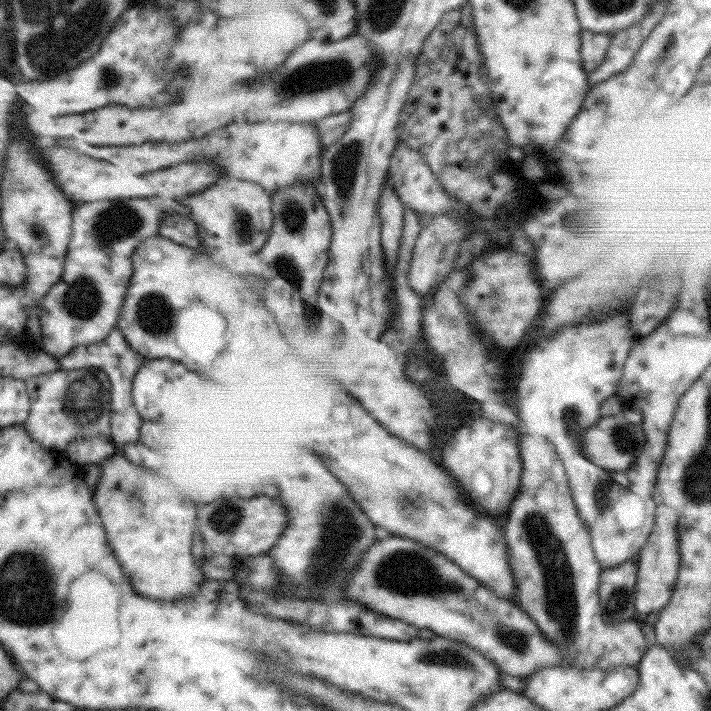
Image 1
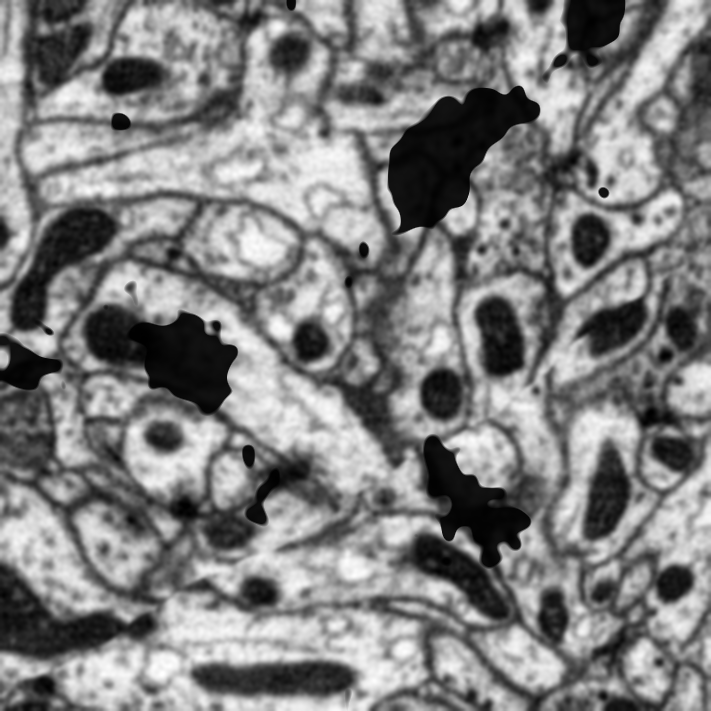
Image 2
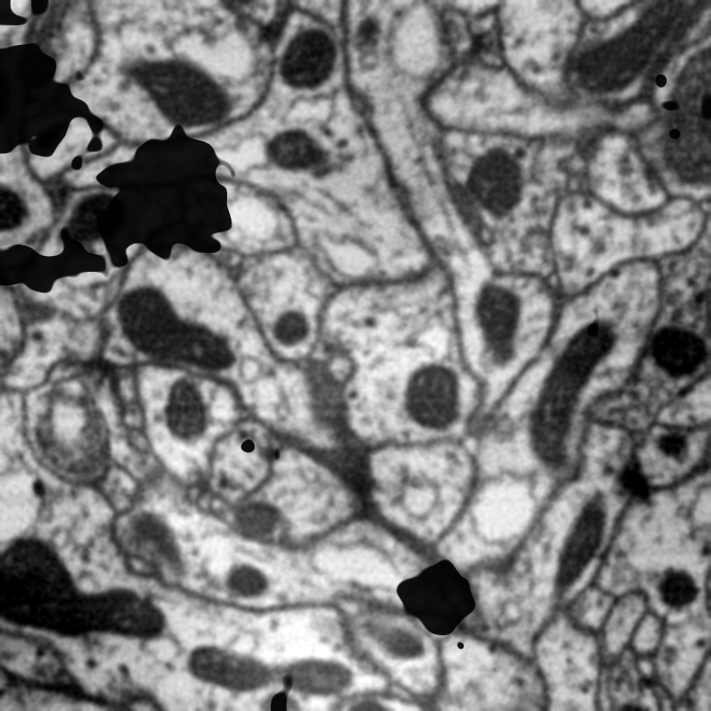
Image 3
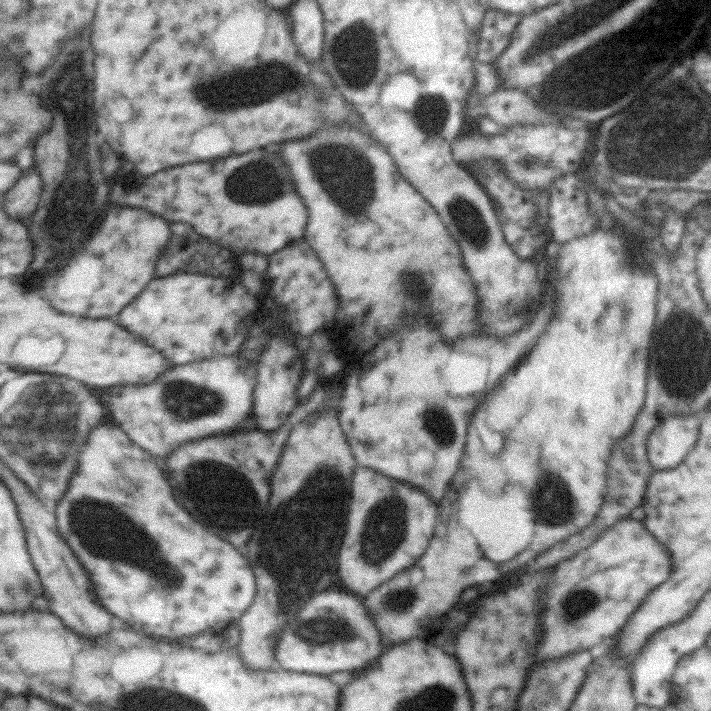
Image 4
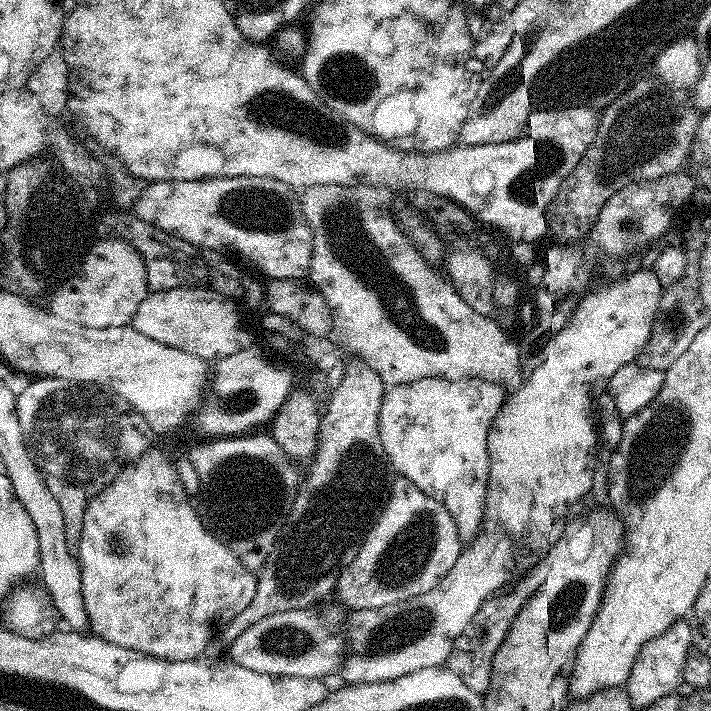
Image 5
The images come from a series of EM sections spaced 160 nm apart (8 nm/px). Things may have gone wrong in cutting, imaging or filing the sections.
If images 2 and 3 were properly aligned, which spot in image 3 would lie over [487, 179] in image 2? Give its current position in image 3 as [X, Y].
[494, 182]

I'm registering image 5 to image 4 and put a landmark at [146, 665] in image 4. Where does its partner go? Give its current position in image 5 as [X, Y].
[147, 681]

